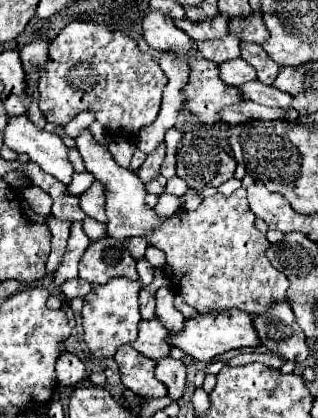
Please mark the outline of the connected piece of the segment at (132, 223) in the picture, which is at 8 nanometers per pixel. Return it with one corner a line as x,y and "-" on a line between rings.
88,129
76,137
76,145
86,169
104,185
108,215
106,233
114,239
144,237
148,245
162,249
166,253
166,267
170,269
172,285
184,303
194,307
198,313
240,309
250,315
258,315
266,313
274,301
288,301
286,291
290,283
266,257
270,241
254,227
256,215
248,207
244,187
228,197
216,193
210,199
202,199
194,211
160,217
156,209
146,205
146,191
136,173
120,167
112,155
94,141

